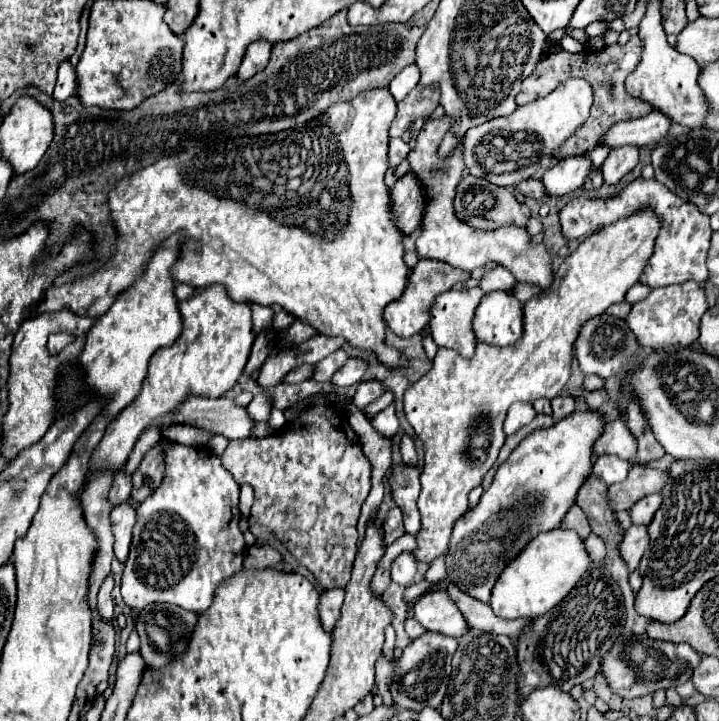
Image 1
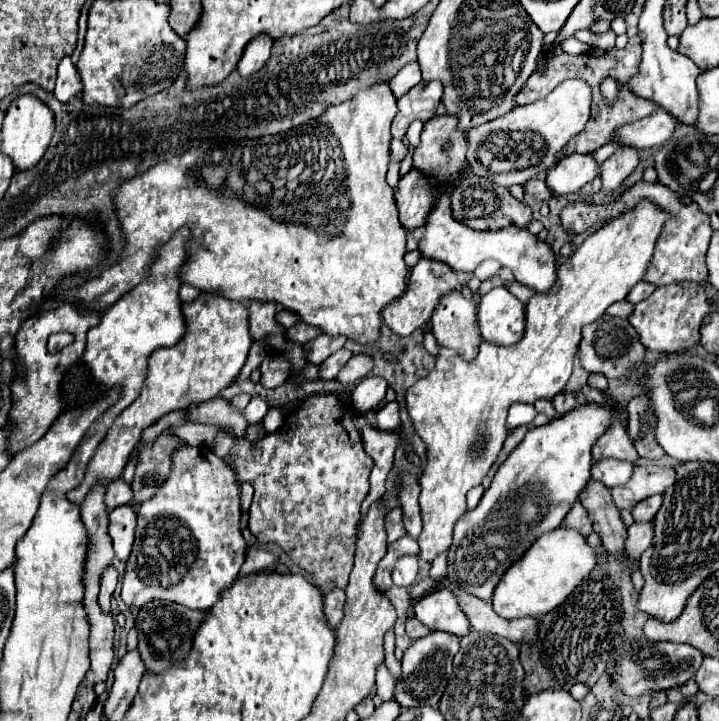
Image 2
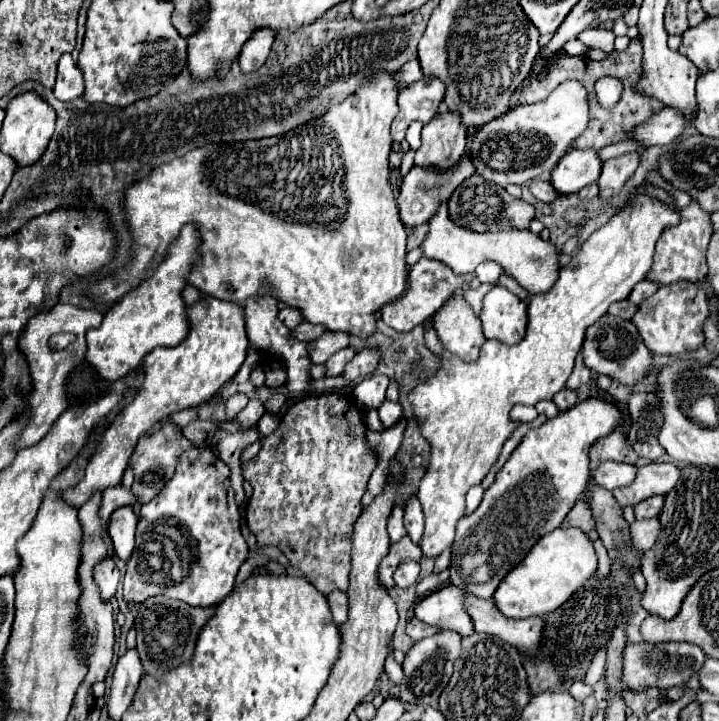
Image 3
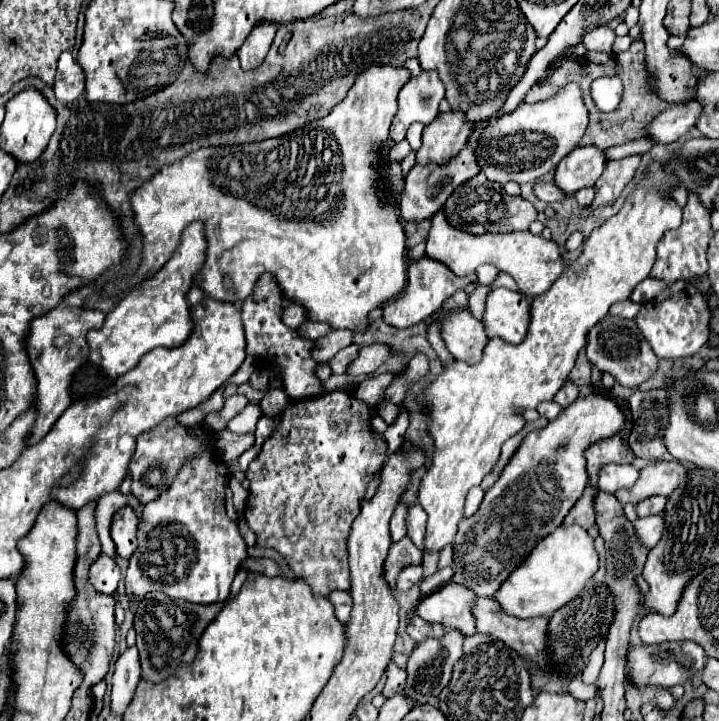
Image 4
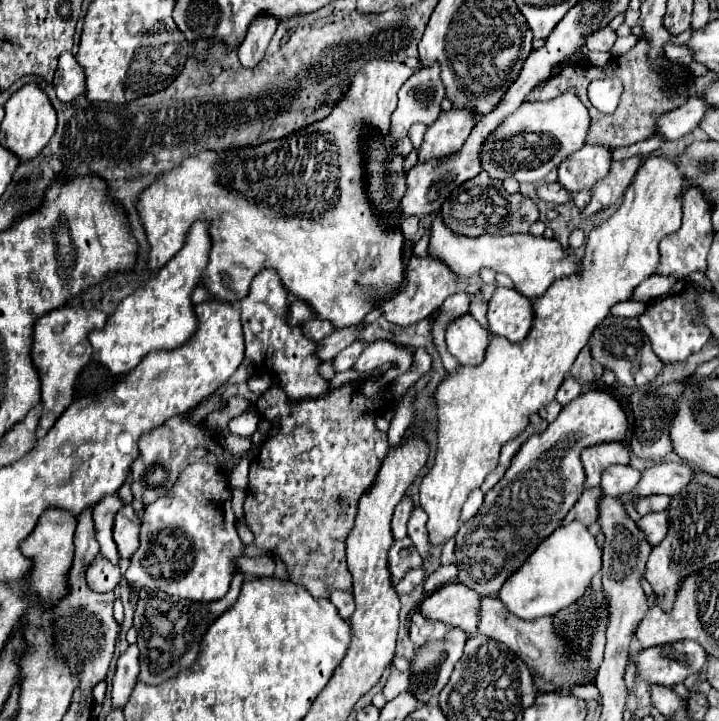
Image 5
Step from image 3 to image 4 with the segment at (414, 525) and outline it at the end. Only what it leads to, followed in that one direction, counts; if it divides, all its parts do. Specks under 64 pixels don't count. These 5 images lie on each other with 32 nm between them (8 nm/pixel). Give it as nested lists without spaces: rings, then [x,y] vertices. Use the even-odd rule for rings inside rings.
[[[412,504],[408,508],[408,516],[406,516],[406,528],[408,528],[408,536],[410,540],[418,546],[424,548],[424,526],[426,526],[426,512],[420,508],[420,504]]]

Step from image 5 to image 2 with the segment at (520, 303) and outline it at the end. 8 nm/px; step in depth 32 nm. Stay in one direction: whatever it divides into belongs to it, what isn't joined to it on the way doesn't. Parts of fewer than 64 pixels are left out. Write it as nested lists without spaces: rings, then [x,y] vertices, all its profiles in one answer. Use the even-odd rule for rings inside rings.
[[[494,288],[484,294],[476,318],[478,332],[486,342],[510,346],[524,336],[524,304],[506,288]]]

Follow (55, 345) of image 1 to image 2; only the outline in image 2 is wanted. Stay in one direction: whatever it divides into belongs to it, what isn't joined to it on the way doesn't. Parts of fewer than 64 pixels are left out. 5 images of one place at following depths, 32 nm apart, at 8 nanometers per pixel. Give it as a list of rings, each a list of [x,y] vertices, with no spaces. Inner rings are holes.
[[[52,334],[52,336],[48,338],[48,350],[50,350],[50,352],[58,352],[58,350],[62,350],[64,346],[68,346],[72,340],[74,340],[72,334]]]

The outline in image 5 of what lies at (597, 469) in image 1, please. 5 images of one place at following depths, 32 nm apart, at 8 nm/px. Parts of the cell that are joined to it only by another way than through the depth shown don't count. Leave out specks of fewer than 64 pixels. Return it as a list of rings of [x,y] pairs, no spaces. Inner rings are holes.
[[[608,466],[602,472],[602,480],[600,480],[600,488],[604,494],[618,498],[622,492],[632,492],[632,488],[638,484],[640,480],[640,472],[632,466]]]

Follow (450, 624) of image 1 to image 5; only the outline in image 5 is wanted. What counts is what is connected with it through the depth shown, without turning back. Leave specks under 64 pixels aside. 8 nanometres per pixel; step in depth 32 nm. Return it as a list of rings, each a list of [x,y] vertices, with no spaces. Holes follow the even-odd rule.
[[[452,582],[430,594],[418,608],[424,618],[448,624],[448,628],[462,628],[466,634],[476,634],[480,596],[464,584]]]

